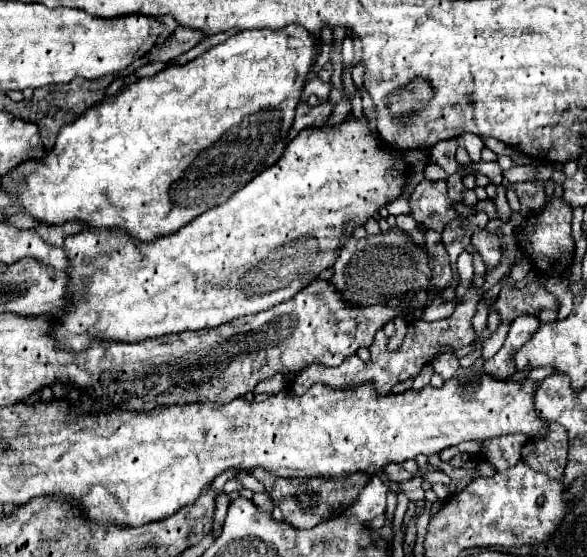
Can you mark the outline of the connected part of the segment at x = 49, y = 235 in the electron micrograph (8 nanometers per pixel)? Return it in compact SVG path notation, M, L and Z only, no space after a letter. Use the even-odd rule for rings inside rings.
M64 224L64 226L36 226L34 228L50 246L62 246L62 240L70 234L76 234L82 230L82 224Z

